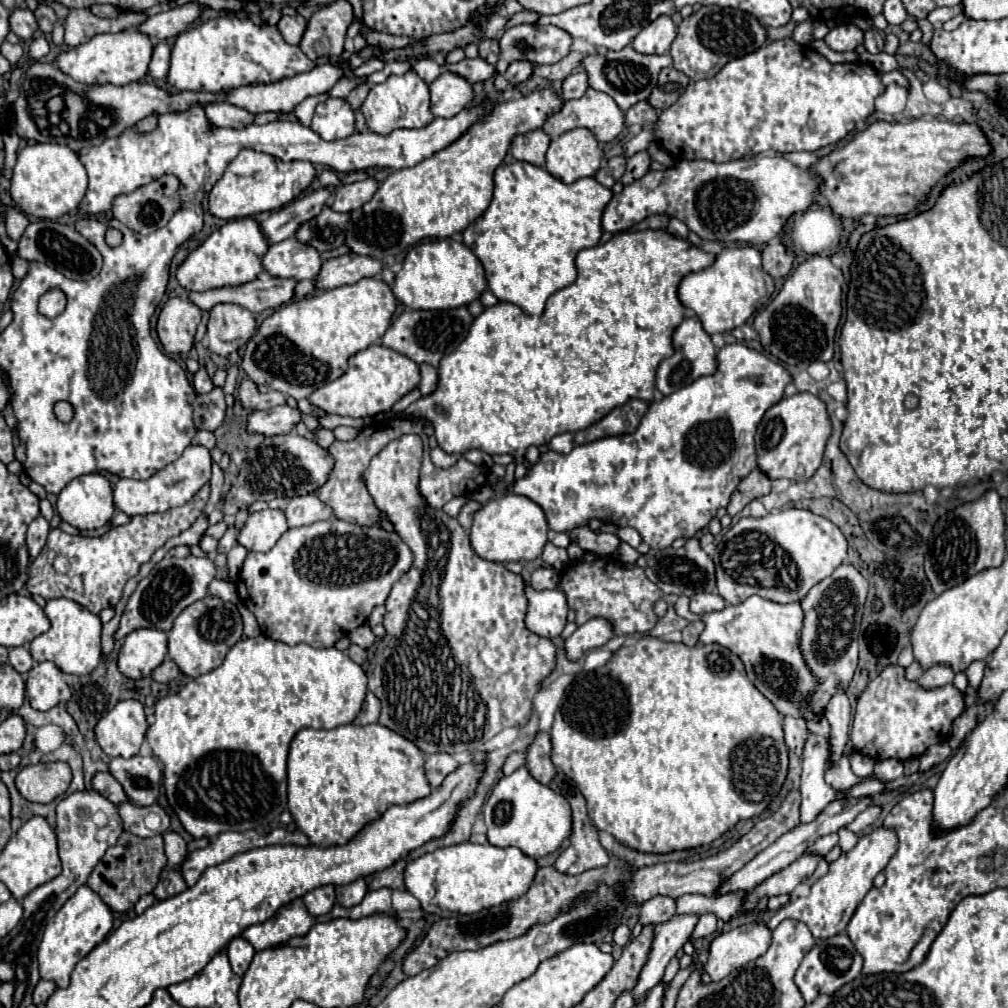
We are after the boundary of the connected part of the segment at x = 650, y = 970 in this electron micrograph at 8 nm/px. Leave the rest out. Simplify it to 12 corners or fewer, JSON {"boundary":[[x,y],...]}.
{"boundary":[[673,916],[659,926],[633,988],[643,1002],[669,960],[689,940],[697,916]]}

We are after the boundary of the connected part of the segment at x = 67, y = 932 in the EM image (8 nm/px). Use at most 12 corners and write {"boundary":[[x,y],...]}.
{"boundary":[[83,884],[49,920],[39,972],[59,988],[113,928]]}

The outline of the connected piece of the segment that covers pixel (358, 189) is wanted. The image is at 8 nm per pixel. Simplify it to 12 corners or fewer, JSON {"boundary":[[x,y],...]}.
{"boundary":[[373,178],[341,186],[331,200],[335,212],[359,210],[373,198]]}

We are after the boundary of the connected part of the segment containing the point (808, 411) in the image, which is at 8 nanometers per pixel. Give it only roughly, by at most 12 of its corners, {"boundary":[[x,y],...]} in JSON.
{"boundary":[[809,392],[783,398],[757,428],[757,462],[803,482],[823,462],[831,420]]}

